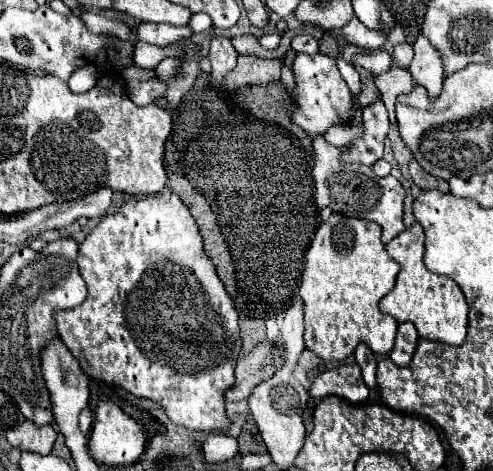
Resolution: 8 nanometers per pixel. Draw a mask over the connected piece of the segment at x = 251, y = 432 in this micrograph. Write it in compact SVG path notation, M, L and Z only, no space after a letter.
M248 424L243 428L241 434L237 438L239 453L244 455L249 452L264 453L267 448L264 442L257 441L254 435L258 435L258 430L252 428L252 424Z

